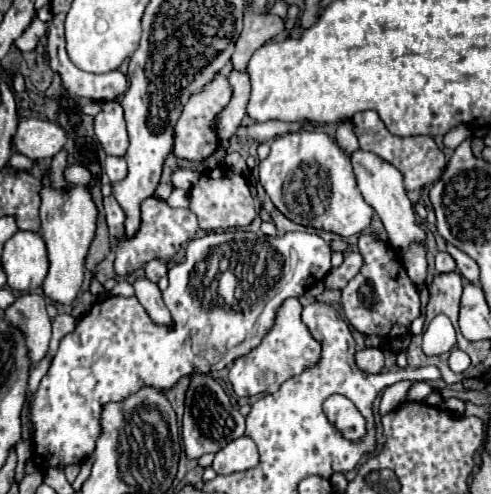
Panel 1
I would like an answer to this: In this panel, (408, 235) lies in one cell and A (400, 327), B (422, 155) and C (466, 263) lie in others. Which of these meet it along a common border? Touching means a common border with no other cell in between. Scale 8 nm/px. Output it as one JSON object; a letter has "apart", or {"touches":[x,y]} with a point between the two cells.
{"A":{"touches":[392,248]},"B":{"touches":[389,164]},"C":"apart"}

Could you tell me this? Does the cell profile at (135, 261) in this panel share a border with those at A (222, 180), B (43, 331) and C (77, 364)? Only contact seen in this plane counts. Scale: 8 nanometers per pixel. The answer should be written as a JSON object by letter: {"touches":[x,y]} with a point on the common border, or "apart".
{"A":{"touches":[195,216]},"B":"apart","C":{"touches":[189,241]}}

